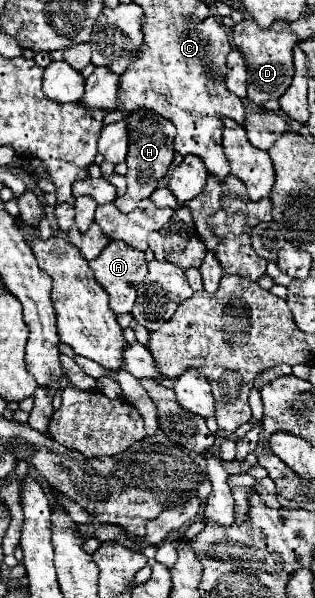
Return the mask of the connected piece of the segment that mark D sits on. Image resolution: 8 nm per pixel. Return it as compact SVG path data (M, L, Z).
M243 20L233 26L233 42L235 48L241 50L247 64L247 90L249 90L247 98L257 106L261 106L271 98L277 100L279 96L283 96L283 92L289 88L293 80L293 72L295 72L293 48L299 42L297 34L291 32L289 24L275 22L269 30L259 30L255 22Z

